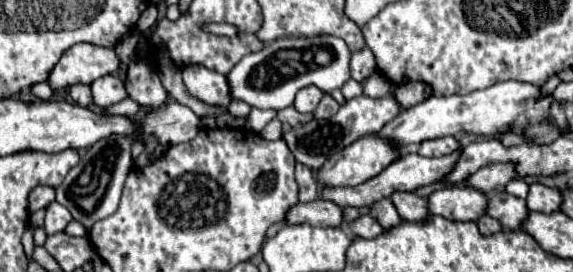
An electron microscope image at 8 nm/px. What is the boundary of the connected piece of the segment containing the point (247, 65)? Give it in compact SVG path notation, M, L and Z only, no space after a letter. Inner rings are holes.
M317 36L317 38L283 38L265 44L263 50L247 54L227 76L231 96L243 100L253 108L281 110L293 104L299 88L317 86L323 92L341 88L349 78L351 52L341 38ZM321 50L321 54L319 54Z

